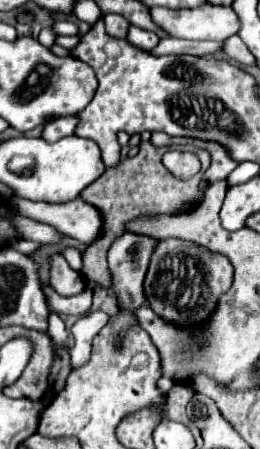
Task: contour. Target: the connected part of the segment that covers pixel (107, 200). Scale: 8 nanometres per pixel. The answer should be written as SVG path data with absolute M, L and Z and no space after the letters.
M150 141L140 143L140 151L136 157L122 159L118 165L106 169L94 183L90 183L80 197L86 199L86 203L94 203L94 207L102 207L102 215L106 215L106 235L98 239L98 243L92 243L82 253L84 269L88 281L98 281L104 289L110 289L112 285L112 273L108 271L106 253L110 245L126 233L126 225L142 215L178 215L178 213L190 213L194 211L194 203L200 203L204 199L204 193L200 191L200 181L204 171L210 167L210 153L198 147L182 147L186 151L194 151L201 162L200 171L190 179L176 179L164 165L160 155L164 155L169 147L154 147Z

